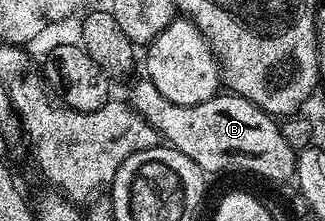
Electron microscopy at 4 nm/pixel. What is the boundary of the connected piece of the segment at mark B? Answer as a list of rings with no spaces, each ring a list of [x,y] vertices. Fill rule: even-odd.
[[[146,77],[133,85],[126,96],[127,102],[147,123],[158,129],[161,140],[176,151],[186,153],[190,161],[200,166],[201,171],[249,171],[252,175],[261,175],[264,179],[273,179],[280,183],[283,179],[291,180],[296,174],[297,152],[282,137],[280,123],[273,116],[266,114],[258,105],[254,105],[246,97],[231,93],[218,93],[210,101],[202,101],[202,105],[174,105],[174,101],[166,101],[158,89]]]

